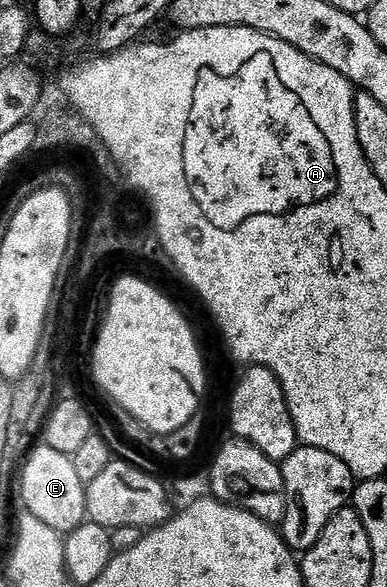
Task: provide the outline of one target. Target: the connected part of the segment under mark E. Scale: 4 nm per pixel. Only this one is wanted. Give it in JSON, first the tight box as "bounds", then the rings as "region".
{"bounds":[19,445,86,533],"region":[[[40,445],[34,449],[33,452],[29,455],[29,460],[25,463],[25,468],[20,468],[19,477],[21,473],[21,499],[25,502],[24,510],[28,512],[28,514],[34,515],[35,517],[39,517],[39,521],[43,521],[43,525],[51,525],[51,529],[55,529],[56,531],[62,533],[71,533],[76,527],[81,526],[82,523],[86,522],[86,509],[85,509],[85,492],[86,492],[86,484],[81,483],[79,473],[76,472],[76,465],[73,463],[72,458],[68,454],[63,452],[59,452],[56,449],[49,448],[46,445]]]}

